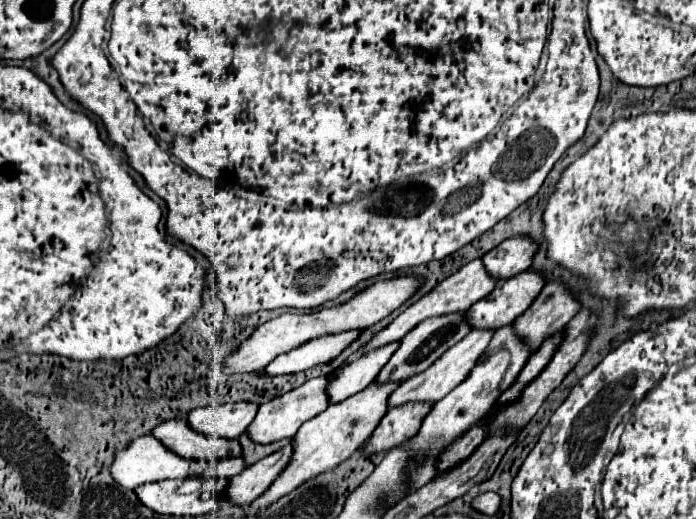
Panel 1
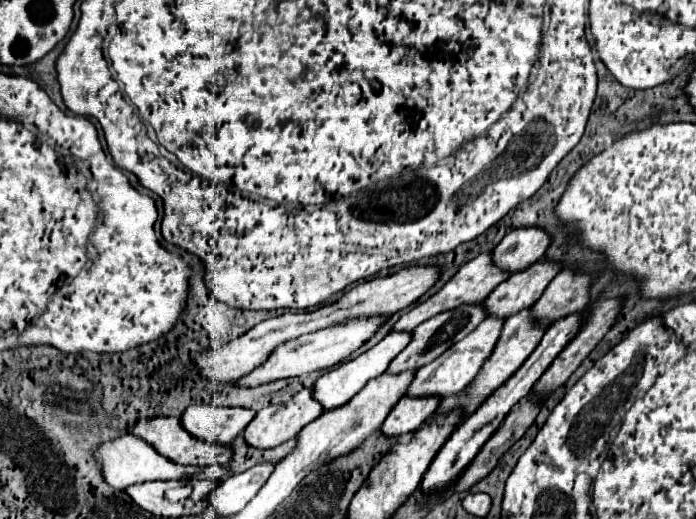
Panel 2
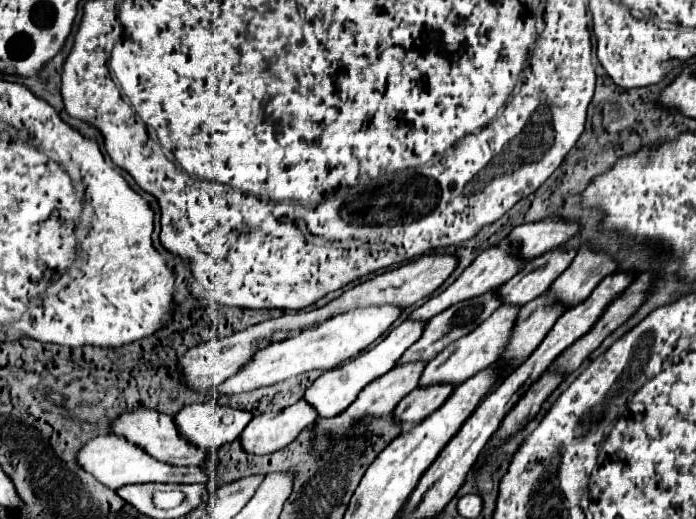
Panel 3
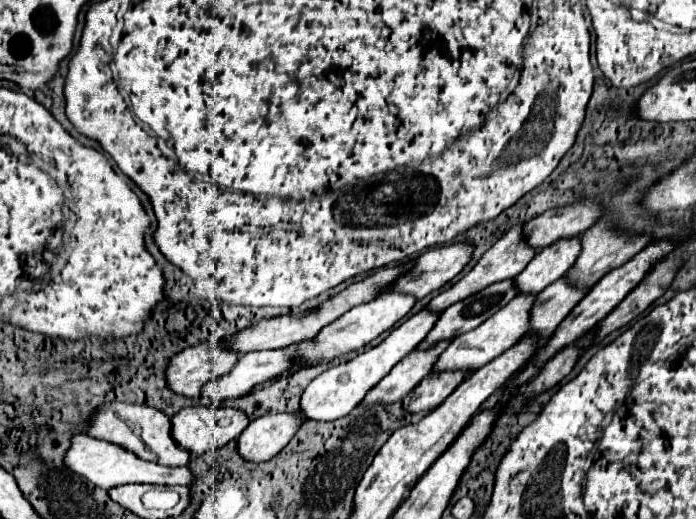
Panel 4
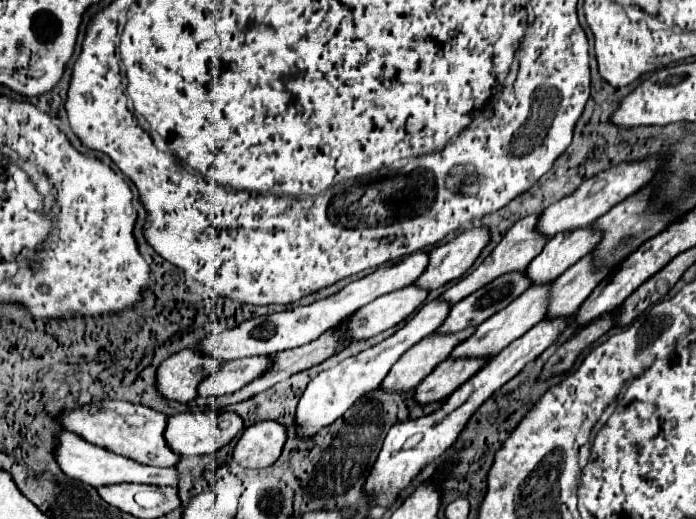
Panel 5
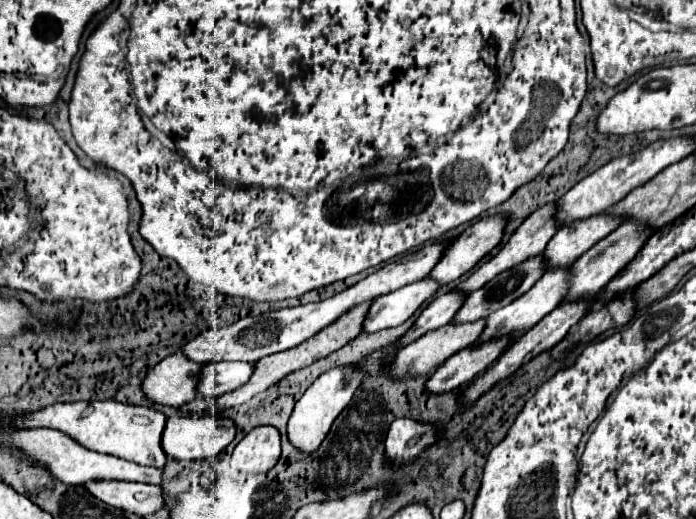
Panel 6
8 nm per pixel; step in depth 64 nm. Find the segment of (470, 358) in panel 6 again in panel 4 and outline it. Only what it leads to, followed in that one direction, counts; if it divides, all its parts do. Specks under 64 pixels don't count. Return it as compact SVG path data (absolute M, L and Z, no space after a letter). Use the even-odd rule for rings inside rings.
M444 372L440 376L426 376L404 400L402 410L408 414L428 414L438 408L446 396L464 380L464 372Z

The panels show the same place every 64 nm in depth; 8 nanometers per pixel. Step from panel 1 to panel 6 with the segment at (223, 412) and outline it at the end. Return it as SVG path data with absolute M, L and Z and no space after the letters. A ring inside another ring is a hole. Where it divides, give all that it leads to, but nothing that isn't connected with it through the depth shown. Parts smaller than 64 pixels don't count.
M186 414L172 416L166 420L162 434L162 448L174 460L198 460L208 456L218 456L236 436L236 424L232 418L210 416L210 414Z

